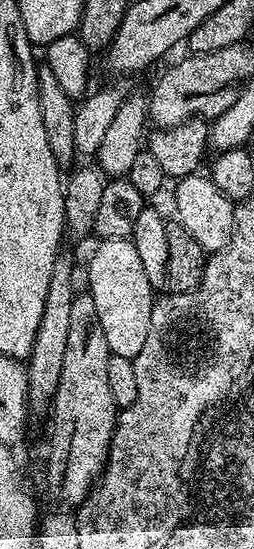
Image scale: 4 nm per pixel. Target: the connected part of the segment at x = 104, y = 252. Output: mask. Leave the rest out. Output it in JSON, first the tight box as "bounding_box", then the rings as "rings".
{"bounding_box":[85,238,157,360],"rings":[[[130,238],[100,239],[98,243],[91,261],[85,264],[89,274],[87,292],[93,298],[93,306],[97,306],[97,318],[101,318],[101,330],[105,330],[105,342],[109,342],[111,355],[134,360],[137,354],[141,354],[141,346],[145,346],[149,318],[157,296],[141,267],[137,246],[133,246]]]}

